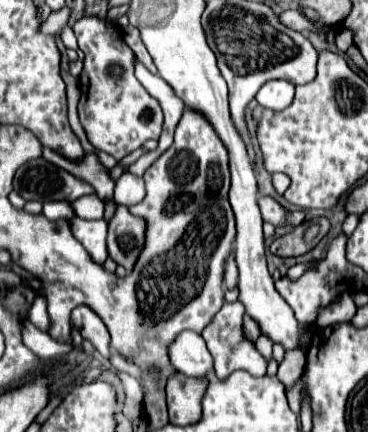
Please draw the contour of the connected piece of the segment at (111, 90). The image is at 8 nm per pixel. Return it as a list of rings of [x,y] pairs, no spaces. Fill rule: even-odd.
[[[85,16],[73,24],[73,32],[79,42],[79,50],[85,54],[83,72],[79,75],[81,97],[78,102],[78,115],[89,142],[101,150],[111,154],[115,160],[121,160],[135,148],[143,146],[147,140],[159,140],[163,130],[163,110],[161,104],[139,84],[135,78],[133,62],[135,54],[123,40],[123,30],[113,22],[101,20],[97,16]],[[109,64],[123,66],[123,78],[115,80],[107,76]],[[87,74],[87,86],[85,86]]]

